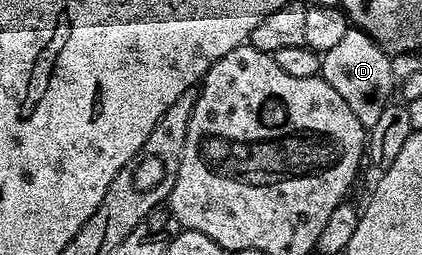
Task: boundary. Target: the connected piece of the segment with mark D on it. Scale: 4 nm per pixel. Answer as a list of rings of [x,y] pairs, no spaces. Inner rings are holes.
[[[351,27],[342,37],[341,43],[329,47],[329,51],[322,54],[322,59],[323,81],[329,83],[329,87],[333,87],[337,95],[341,95],[341,99],[345,99],[349,111],[357,115],[357,123],[361,123],[364,130],[369,131],[373,123],[377,123],[381,111],[392,104],[397,89],[397,80],[391,70],[391,57],[387,50],[382,49],[365,31]]]

